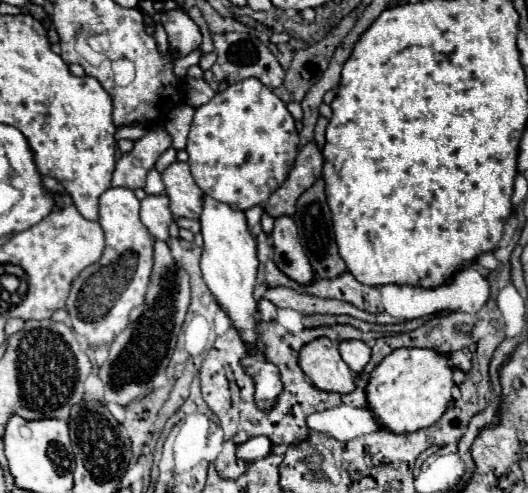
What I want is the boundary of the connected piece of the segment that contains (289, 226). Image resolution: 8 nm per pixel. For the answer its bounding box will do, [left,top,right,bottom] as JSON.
[272,216,314,286]

